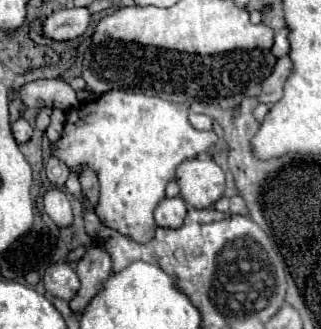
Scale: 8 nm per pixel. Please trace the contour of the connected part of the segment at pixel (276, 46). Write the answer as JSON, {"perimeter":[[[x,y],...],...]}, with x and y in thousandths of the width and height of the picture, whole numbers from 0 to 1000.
{"perimeter":[[[882,85],[882,91],[869,91],[863,103],[857,103],[857,128],[850,128],[850,146],[844,146],[844,158],[863,170],[863,176],[875,176],[875,170],[888,170],[894,158],[900,158],[900,122],[894,122],[894,85]]]}

